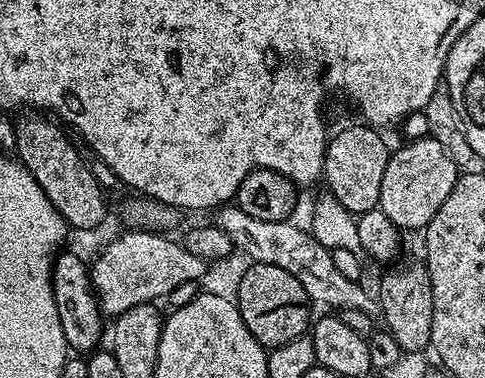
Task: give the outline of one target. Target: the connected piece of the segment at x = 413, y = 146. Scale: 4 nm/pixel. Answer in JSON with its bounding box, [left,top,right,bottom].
[377,136,460,232]

